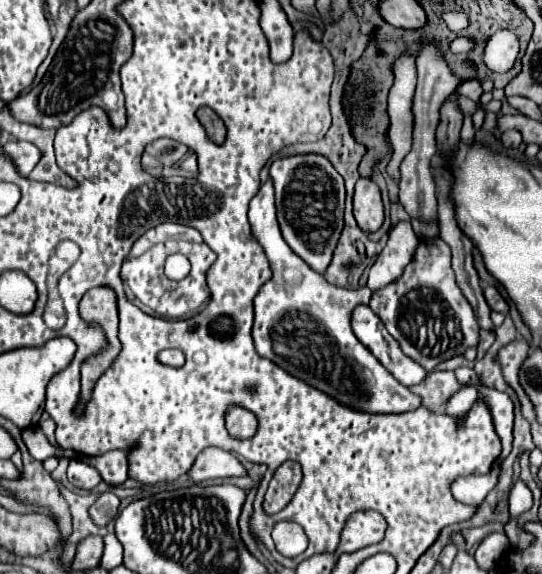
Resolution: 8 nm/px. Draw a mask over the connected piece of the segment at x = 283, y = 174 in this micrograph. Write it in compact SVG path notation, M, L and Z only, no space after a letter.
M318 153L280 157L270 167L270 177L276 187L278 223L284 241L300 255L314 271L322 273L344 227L344 179L332 167L330 159Z

